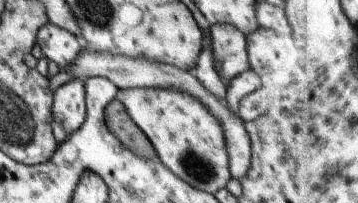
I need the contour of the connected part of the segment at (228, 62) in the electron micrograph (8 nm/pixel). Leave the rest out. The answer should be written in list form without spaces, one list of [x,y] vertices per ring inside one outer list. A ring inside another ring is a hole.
[[[232,24],[210,26],[214,68],[221,80],[231,80],[234,76],[250,69],[246,47],[246,34]]]

